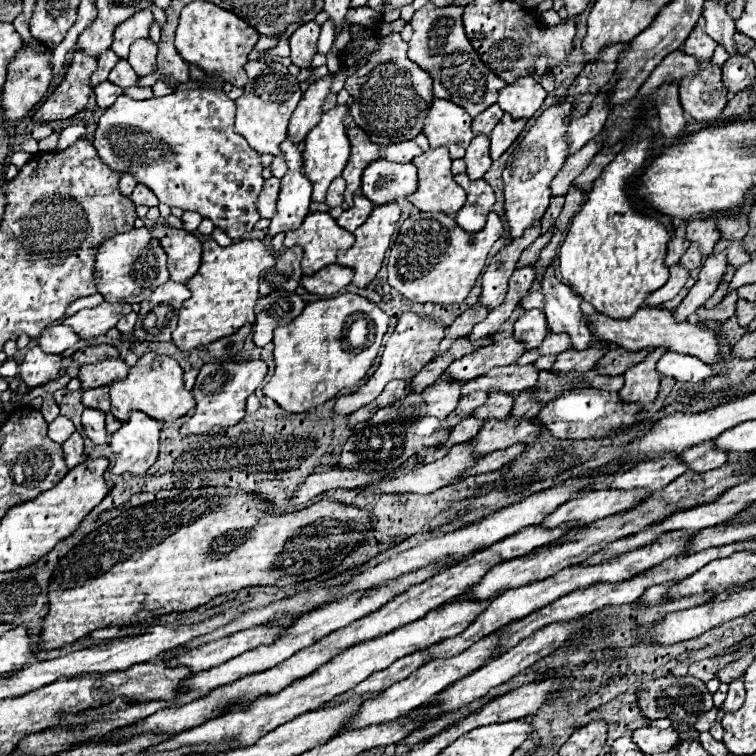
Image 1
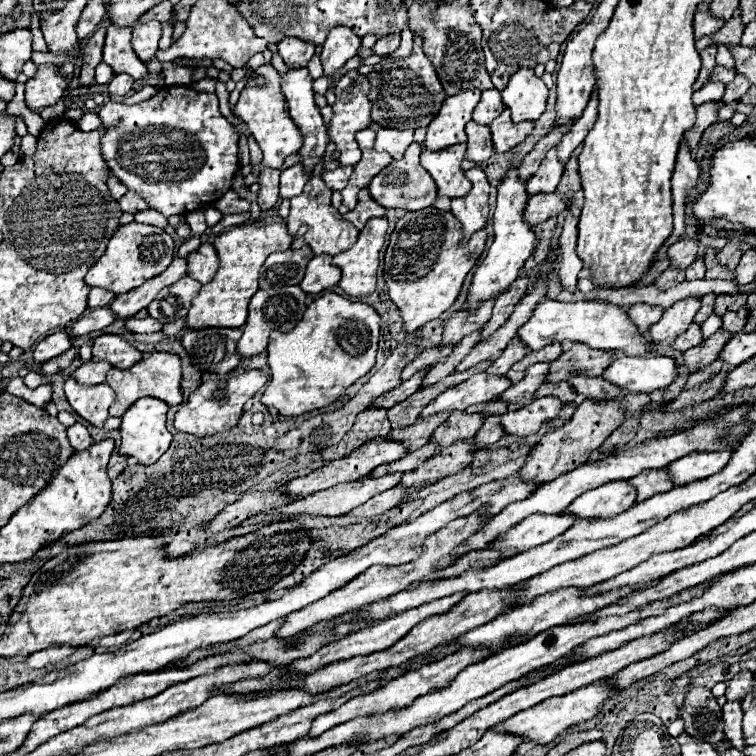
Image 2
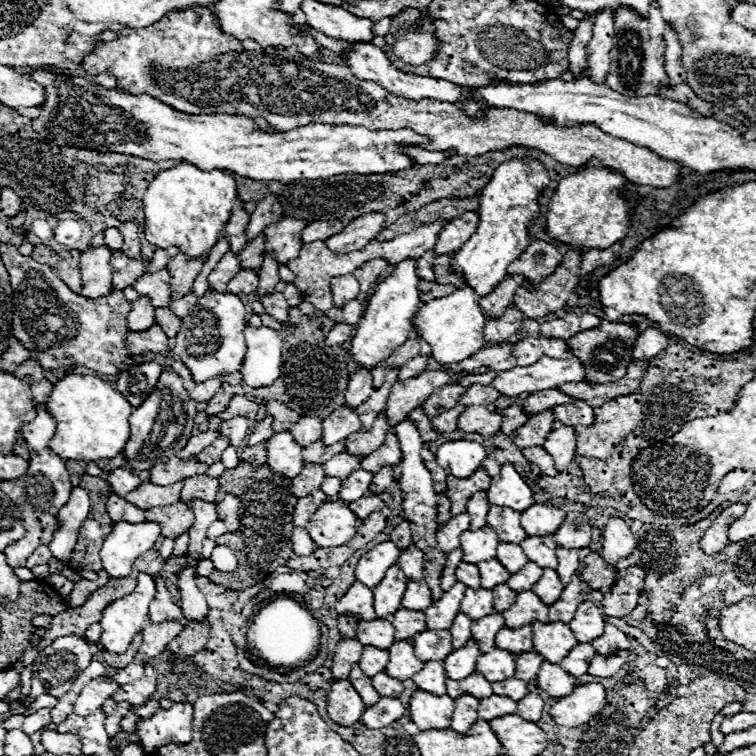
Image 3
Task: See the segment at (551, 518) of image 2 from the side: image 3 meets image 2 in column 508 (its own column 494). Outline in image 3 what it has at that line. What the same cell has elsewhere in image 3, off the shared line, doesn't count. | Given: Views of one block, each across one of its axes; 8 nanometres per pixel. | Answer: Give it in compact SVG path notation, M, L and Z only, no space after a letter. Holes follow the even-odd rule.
M480 528L480 532L464 532L460 536L460 548L464 552L464 562L478 564L496 556L496 546L500 544L498 534L492 528Z

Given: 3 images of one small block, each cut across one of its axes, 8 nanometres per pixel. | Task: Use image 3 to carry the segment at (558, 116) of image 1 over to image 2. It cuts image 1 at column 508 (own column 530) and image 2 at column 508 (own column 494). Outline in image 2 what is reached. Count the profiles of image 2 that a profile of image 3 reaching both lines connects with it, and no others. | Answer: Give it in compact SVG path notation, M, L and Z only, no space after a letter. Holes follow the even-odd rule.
M518 168L508 170L498 186L498 204L494 210L494 242L474 274L466 300L468 308L476 308L482 300L488 300L494 294L504 292L518 278L518 272L524 266L524 262L532 256L536 246L536 236L532 226L522 220L522 208L526 208L524 204L528 198L530 194L526 192L526 182L518 178Z

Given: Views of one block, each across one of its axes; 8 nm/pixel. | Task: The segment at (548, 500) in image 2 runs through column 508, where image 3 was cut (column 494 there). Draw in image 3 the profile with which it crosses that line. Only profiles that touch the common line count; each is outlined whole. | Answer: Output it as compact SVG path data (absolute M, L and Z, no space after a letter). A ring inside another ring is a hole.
M490 506L488 526L496 530L496 534L502 542L520 544L528 536L520 524L520 512L512 512L512 508Z

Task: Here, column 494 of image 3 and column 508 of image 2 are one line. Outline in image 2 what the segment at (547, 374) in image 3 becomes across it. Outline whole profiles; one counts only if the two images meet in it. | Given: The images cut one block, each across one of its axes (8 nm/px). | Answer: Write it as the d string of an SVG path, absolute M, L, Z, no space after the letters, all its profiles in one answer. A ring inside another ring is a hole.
M486 372L474 374L466 382L442 392L432 404L428 404L422 410L422 418L434 416L440 412L466 410L472 404L490 402L498 398L502 392L506 392L510 386L512 382L506 376L486 376Z

